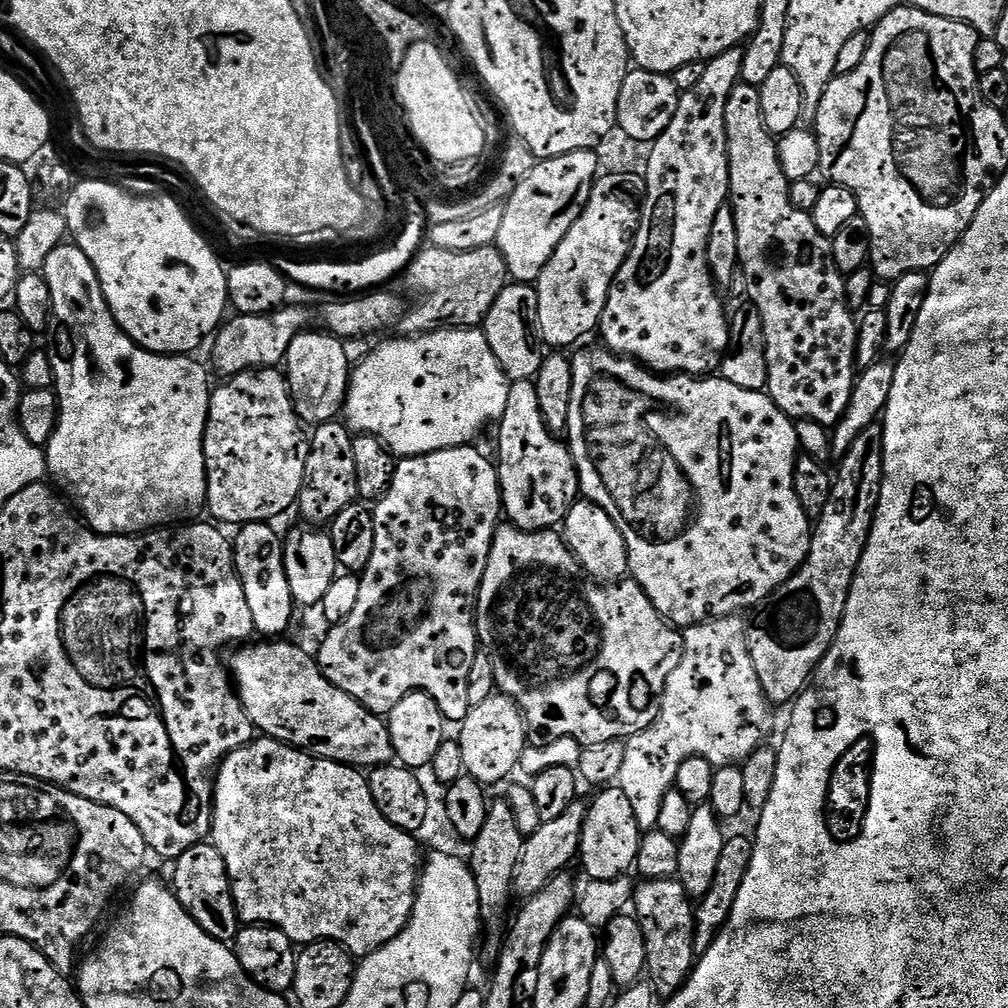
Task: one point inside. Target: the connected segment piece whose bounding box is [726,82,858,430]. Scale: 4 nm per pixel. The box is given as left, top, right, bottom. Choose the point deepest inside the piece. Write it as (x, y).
(788, 266)

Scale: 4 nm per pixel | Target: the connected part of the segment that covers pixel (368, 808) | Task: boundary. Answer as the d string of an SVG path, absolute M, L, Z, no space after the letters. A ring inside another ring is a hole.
M256 738L244 748L234 750L220 763L214 772L212 790L212 831L210 843L222 854L222 862L226 862L228 877L232 883L232 897L236 903L236 912L240 916L241 925L267 926L282 930L297 946L307 946L317 940L335 940L353 957L363 958L386 946L400 933L412 917L416 902L416 889L422 871L421 845L413 833L398 830L394 822L386 822L382 810L374 802L374 794L370 794L367 775L351 764L339 764L333 760L321 760L319 756L310 756L307 752L293 748L290 744L281 744L271 738Z

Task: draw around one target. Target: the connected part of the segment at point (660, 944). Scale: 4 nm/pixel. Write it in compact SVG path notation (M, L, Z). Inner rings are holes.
M672 877L641 881L633 891L632 906L636 908L634 914L646 938L647 973L652 976L650 980L657 995L668 999L685 983L695 967L696 919L693 901L680 881Z

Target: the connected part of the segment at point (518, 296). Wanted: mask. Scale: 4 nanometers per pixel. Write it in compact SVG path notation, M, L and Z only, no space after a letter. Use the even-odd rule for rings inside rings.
M515 282L506 285L502 294L498 294L494 306L490 306L482 331L490 342L490 350L494 350L494 358L498 358L509 381L535 381L538 370L546 358L546 345L540 337L538 294L533 285Z

